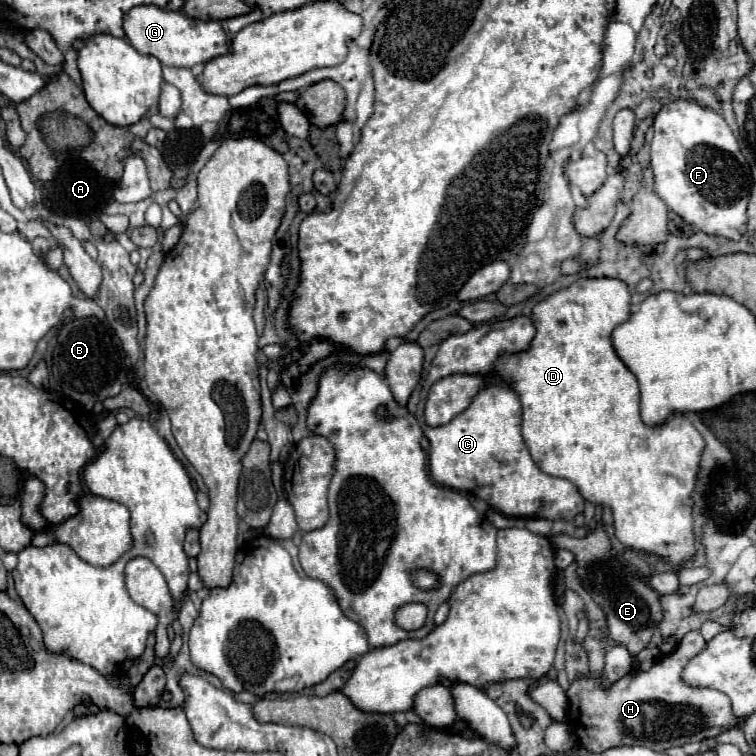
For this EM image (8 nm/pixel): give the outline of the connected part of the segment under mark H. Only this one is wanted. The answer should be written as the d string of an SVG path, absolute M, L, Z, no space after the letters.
M691 631L679 641L679 647L675 647L675 651L665 655L649 671L629 673L611 689L603 689L601 679L583 677L575 681L567 691L567 719L575 737L579 737L583 747L591 753L601 753L621 745L641 745L653 751L665 751L675 745L713 739L727 729L745 725L743 717L739 719L733 715L731 699L723 691L703 691L701 687L689 687L681 679L687 663L697 653L701 653L703 647L705 639L701 637L701 633Z

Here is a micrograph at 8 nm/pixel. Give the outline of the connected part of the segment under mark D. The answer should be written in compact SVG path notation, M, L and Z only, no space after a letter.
M579 279L575 281L571 287L561 289L553 295L549 295L545 301L537 303L533 307L533 323L537 329L535 339L531 341L531 349L523 351L523 353L515 353L515 355L505 355L499 359L497 363L497 373L501 377L505 377L505 381L513 387L513 391L519 395L521 405L523 405L523 433L525 433L525 445L533 457L533 461L539 465L541 471L545 471L547 475L553 477L563 477L569 479L579 493L589 501L589 503L599 503L599 505L607 505L613 511L613 527L615 527L615 537L627 545L633 551L643 551L643 553L653 553L657 557L661 557L663 561L671 563L671 565L679 565L683 561L689 561L695 557L695 535L693 535L693 499L691 493L695 489L695 479L699 475L699 463L701 463L701 453L705 449L705 441L699 435L699 431L689 423L689 419L681 413L675 413L671 419L667 419L667 423L659 425L659 427L647 427L641 417L639 417L639 385L635 375L625 367L625 363L617 357L613 345L611 345L611 331L629 319L631 311L629 311L629 303L631 303L631 295L629 289L623 281L619 279Z

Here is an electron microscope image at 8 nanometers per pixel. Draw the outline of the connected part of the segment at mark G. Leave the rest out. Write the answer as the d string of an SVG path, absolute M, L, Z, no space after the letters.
M133 7L123 21L123 29L131 45L143 53L157 57L163 65L171 67L193 67L207 63L213 57L231 51L231 35L221 27L219 21L201 21L185 17L181 11L163 11L159 7Z

